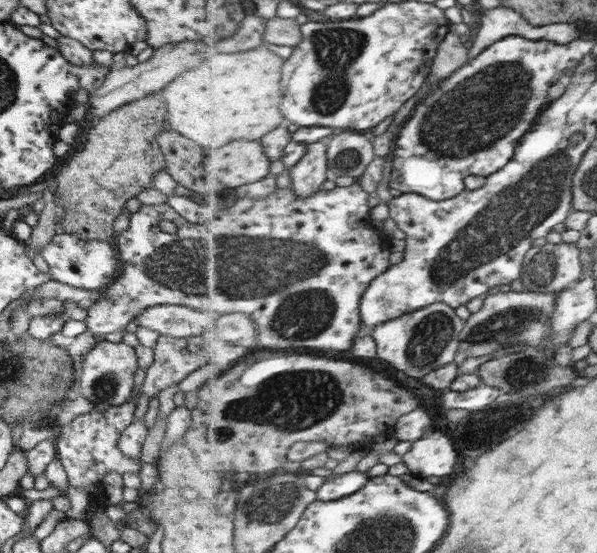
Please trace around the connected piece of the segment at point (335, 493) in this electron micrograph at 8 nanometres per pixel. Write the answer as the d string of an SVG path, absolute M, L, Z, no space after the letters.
M350 471L348 473L330 475L325 478L324 483L317 489L318 500L329 502L339 500L346 496L355 494L361 490L368 482L370 476L367 472Z

